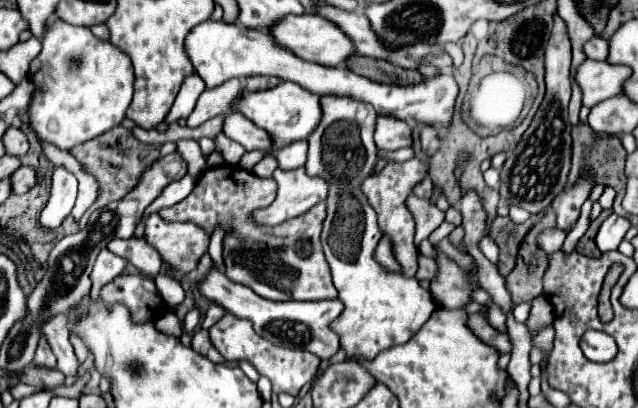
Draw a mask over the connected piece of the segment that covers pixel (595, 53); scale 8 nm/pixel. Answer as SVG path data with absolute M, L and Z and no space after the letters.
M595 35L583 45L583 53L587 55L587 59L603 61L603 59L607 59L607 41L603 37Z

